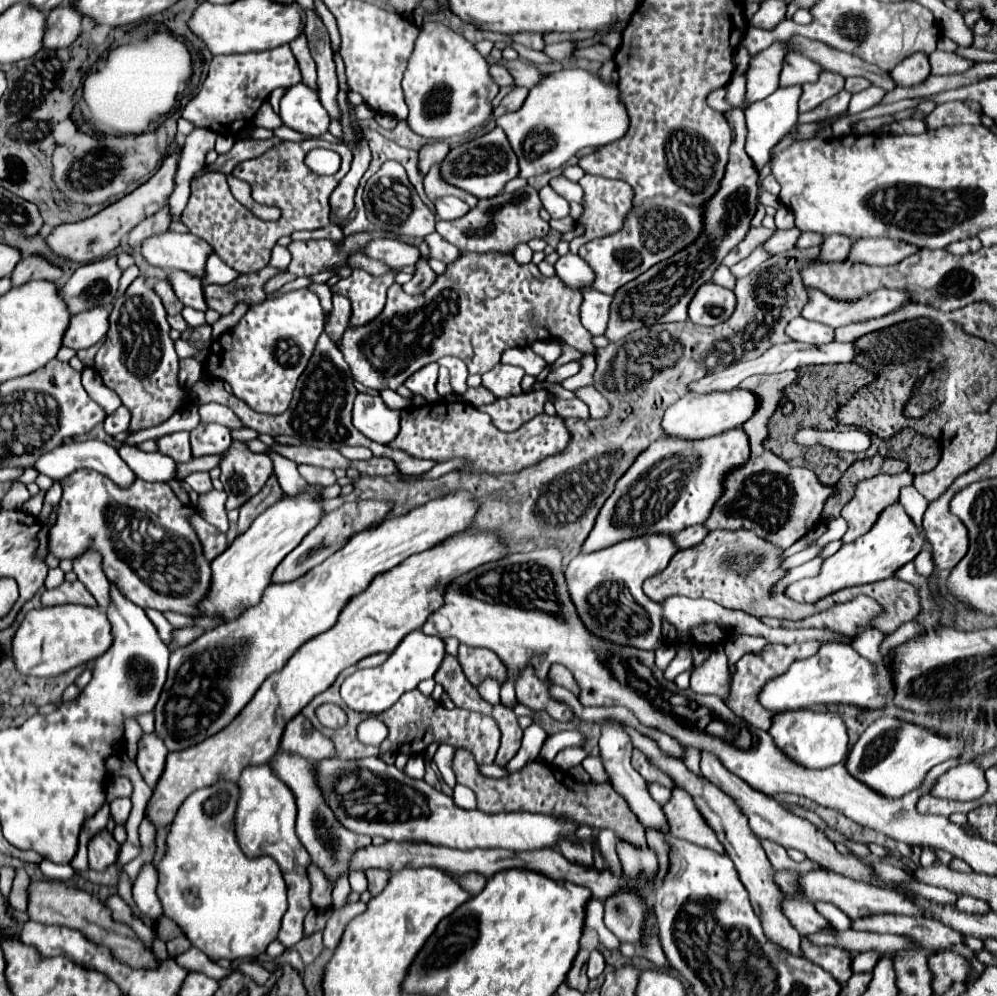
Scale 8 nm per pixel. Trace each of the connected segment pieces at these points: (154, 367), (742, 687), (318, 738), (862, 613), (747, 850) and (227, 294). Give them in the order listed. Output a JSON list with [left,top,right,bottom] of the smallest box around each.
[[93,275,191,433],[725,641,821,731],[281,715,337,761],[761,597,881,637],[629,733,803,955],[205,267,283,315]]

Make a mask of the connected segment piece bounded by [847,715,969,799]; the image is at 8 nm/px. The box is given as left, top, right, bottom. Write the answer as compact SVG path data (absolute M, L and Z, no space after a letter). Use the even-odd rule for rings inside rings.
M879 717L873 721L859 741L853 745L849 757L847 757L847 769L857 777L859 781L865 781L873 791L887 795L887 797L903 797L905 793L917 789L921 781L925 779L927 771L933 769L935 765L961 757L963 751L967 749L969 739L967 737L945 737L939 733L933 733L925 727L899 721L897 717ZM935 745L939 745L937 753L939 757L935 759Z

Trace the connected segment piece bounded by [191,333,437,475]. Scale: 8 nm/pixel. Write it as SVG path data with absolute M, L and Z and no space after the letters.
M321 333L319 341L317 341L317 347L313 351L313 359L309 359L307 369L303 371L303 375L297 381L297 389L295 389L295 395L293 395L293 401L291 401L291 409L287 409L281 415L265 415L265 413L257 413L257 411L249 409L249 405L245 405L241 399L237 399L237 397L233 397L231 393L225 391L221 379L197 381L191 387L191 395L193 395L193 401L197 405L215 401L215 403L231 407L245 427L251 427L257 433L269 433L271 437L291 435L291 437L297 437L303 445L333 447L333 449L337 449L341 445L363 445L363 447L369 447L375 457L391 459L397 465L399 473L405 473L405 475L421 475L421 473L429 471L433 465L437 465L437 461L417 459L417 457L411 457L409 453L405 453L401 449L369 441L365 435L361 435L353 427L351 409L353 409L353 399L357 395L357 389L353 385L349 365L345 365L345 359L341 357L341 351L337 349L337 345L333 345L329 335L325 335L325 333Z

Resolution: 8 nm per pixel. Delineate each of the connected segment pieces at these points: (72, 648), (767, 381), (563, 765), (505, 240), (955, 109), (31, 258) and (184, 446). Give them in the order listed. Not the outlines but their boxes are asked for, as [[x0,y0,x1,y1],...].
[[13,605,113,677],[705,371,835,549],[553,747,589,771],[437,187,549,255],[925,101,981,131],[11,255,63,285],[157,431,193,463]]

